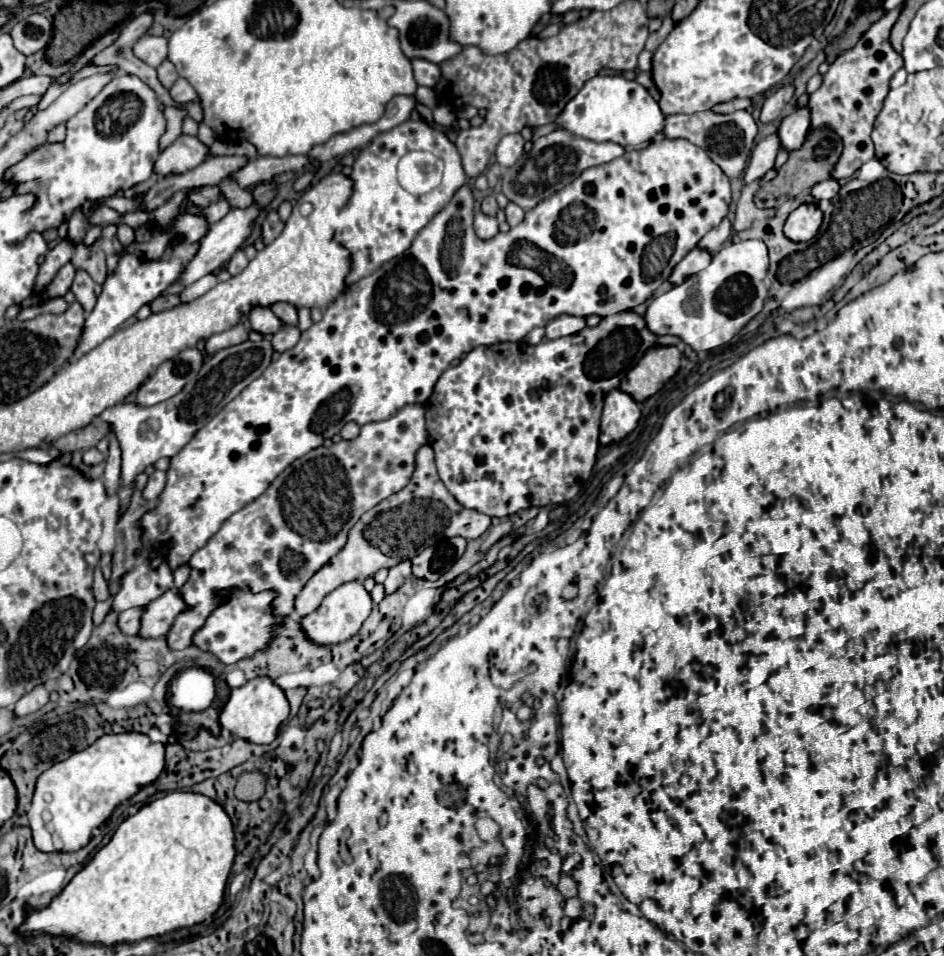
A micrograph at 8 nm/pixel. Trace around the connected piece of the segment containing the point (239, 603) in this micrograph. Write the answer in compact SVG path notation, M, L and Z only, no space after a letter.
M237 592L227 604L219 606L207 618L205 626L195 634L193 644L199 646L201 650L213 652L225 664L233 664L239 658L251 656L253 652L267 648L271 640L271 626L277 622L277 618L271 614L273 596L275 596L273 592L259 592L259 594Z

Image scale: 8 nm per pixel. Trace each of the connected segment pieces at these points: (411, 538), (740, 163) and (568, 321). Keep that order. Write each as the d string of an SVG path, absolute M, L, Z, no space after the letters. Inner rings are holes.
M423 446L417 452L417 466L413 472L411 482L397 494L389 496L373 510L373 520L391 520L391 530L371 530L371 510L361 516L361 520L351 528L349 540L345 548L333 556L305 586L305 590L297 596L295 614L305 616L313 612L321 600L339 588L345 582L363 582L369 576L375 576L381 568L391 568L401 560L411 560L417 552L423 552L429 544L435 544L441 538L449 536L463 536L465 540L479 538L491 524L491 518L477 512L463 508L445 488L441 478L437 476L435 458L431 446ZM401 528L407 528L407 536Z
M711 110L705 112L697 112L697 114L675 114L675 116L667 116L665 118L665 136L667 138L685 138L689 142L693 142L695 146L703 148L709 158L729 176L729 178L737 178L743 174L751 148L755 144L755 136L757 136L757 124L753 120L753 116L747 110L739 110L733 114L715 114Z
M557 316L553 322L547 324L547 338L553 340L553 338L563 338L563 336L571 336L571 334L577 334L579 330L585 328L585 318L577 318L577 316Z

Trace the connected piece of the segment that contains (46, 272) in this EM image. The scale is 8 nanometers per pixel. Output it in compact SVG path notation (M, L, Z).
M65 238L65 240L59 240L59 242L47 252L45 262L43 262L41 268L39 268L39 274L37 274L33 292L37 292L37 288L45 288L45 284L49 284L49 280L53 280L53 276L57 274L57 270L71 260L73 250L75 250L75 248L73 248L71 242Z

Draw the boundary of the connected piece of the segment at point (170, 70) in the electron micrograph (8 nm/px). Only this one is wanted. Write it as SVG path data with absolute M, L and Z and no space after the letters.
M163 60L163 62L159 64L157 74L159 74L161 84L163 84L167 90L169 90L169 88L175 84L175 80L177 80L177 70L175 70L175 66L173 66L169 60Z

